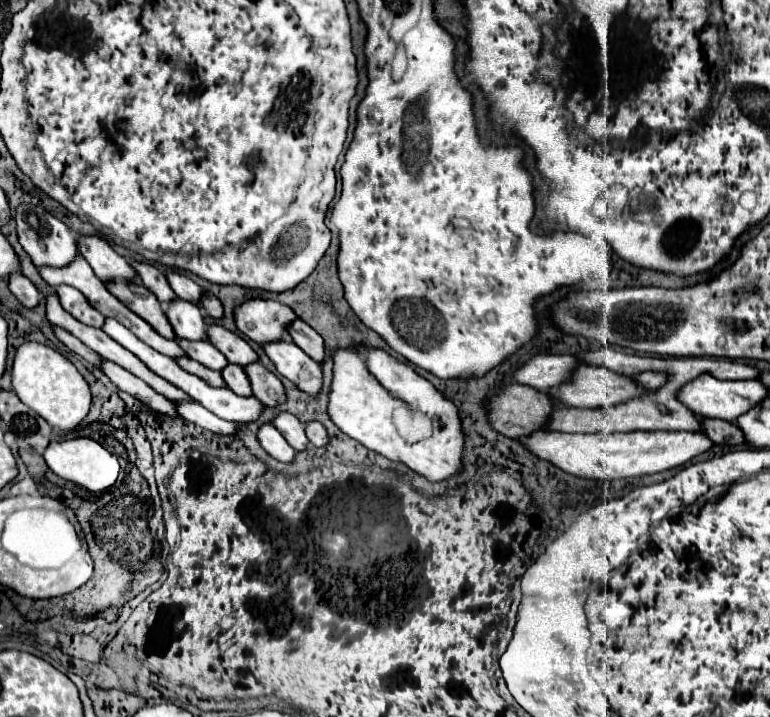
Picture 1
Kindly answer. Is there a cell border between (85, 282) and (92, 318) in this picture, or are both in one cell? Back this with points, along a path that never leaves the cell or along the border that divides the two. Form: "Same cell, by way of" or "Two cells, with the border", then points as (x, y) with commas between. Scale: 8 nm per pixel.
Two cells, with the border (55, 289), (64, 284), (74, 287), (82, 292), (88, 299), (88, 302), (98, 312), (101, 312), (105, 318)

